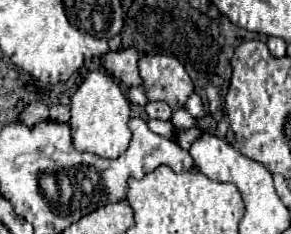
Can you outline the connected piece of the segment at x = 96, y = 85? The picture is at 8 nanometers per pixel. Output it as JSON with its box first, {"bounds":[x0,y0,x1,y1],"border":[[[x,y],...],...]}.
{"bounds":[70,71,130,157],"border":[[[92,71],[84,83],[78,87],[70,101],[70,129],[72,129],[72,143],[78,151],[88,151],[100,157],[120,157],[130,145],[130,103],[122,95],[118,81],[108,75],[106,71]]]}

